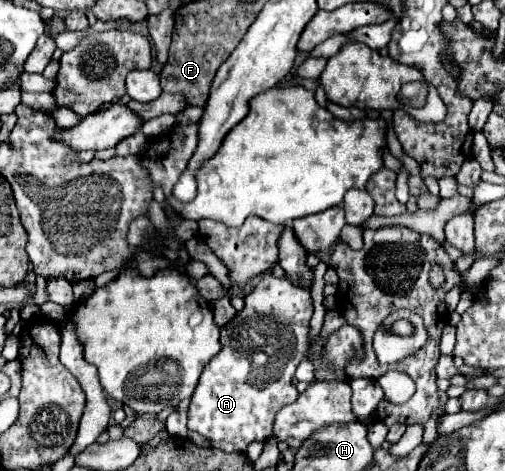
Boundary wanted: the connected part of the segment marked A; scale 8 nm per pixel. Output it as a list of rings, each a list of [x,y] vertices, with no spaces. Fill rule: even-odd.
[[[263,274],[259,284],[249,296],[245,296],[245,308],[239,310],[221,328],[221,350],[205,366],[199,384],[191,396],[189,404],[189,430],[201,434],[211,448],[231,452],[243,452],[253,440],[267,440],[273,432],[275,414],[287,402],[295,402],[299,392],[293,386],[293,374],[299,362],[305,358],[309,344],[309,320],[313,314],[311,292],[307,288],[291,284],[287,278],[275,278],[273,274]]]

